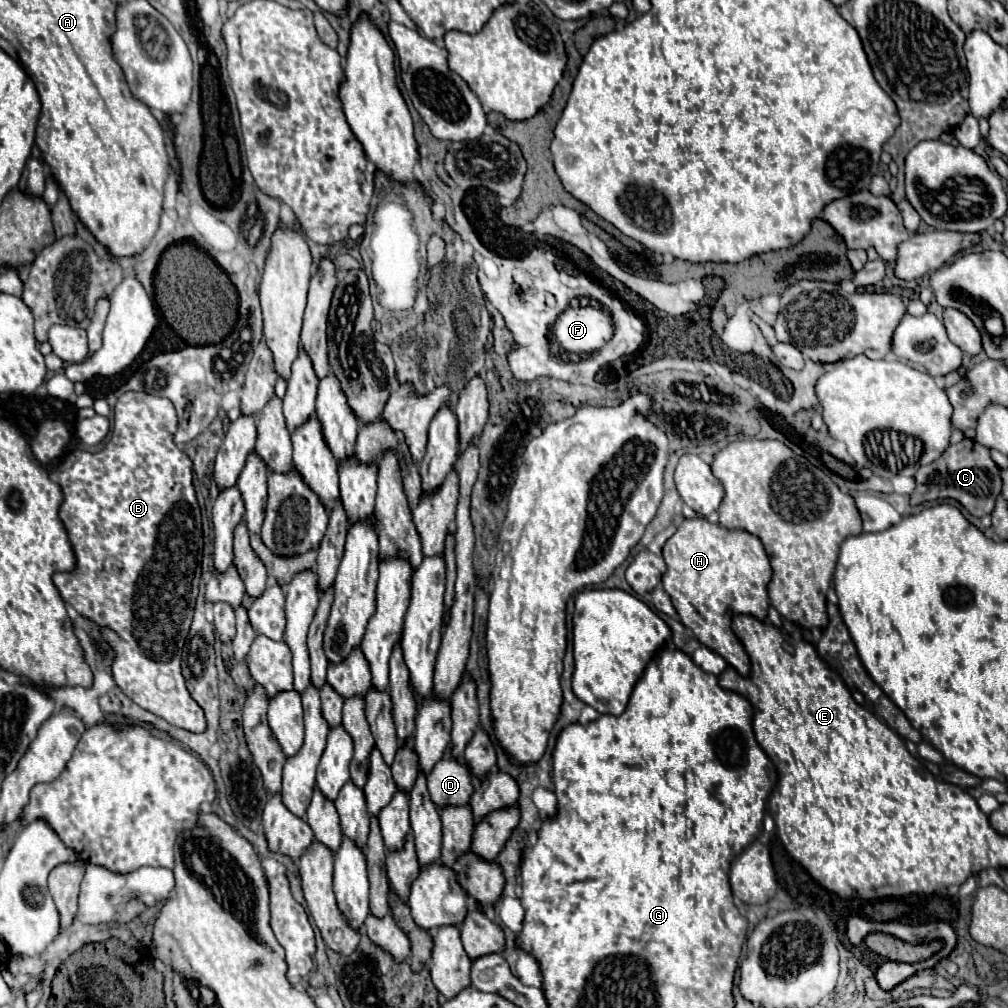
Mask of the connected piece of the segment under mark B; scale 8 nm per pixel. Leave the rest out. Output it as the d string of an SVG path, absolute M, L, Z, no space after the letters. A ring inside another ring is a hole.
M126 392L118 398L114 408L114 432L106 448L98 454L76 449L54 472L50 472L50 478L58 482L64 492L60 518L76 554L76 570L70 574L56 574L54 584L62 600L72 604L80 616L98 624L102 630L114 632L102 636L116 654L112 676L118 688L134 700L134 704L178 728L204 732L204 712L190 698L180 672L180 654L198 596L202 522L192 484L192 460L172 442L176 426L178 416L168 398L146 392ZM106 556L116 556L124 562L124 570L118 576L108 576L104 572L102 562Z

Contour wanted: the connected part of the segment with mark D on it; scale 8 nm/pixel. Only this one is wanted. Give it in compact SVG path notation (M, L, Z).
M446 756L428 774L428 792L440 810L448 806L466 806L474 792L472 774L466 764Z

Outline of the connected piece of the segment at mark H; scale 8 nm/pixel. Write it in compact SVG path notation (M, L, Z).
M694 518L694 520L684 520L676 534L668 538L668 542L662 548L664 560L666 560L666 574L662 578L662 586L672 598L672 604L682 620L684 626L688 626L694 636L708 646L712 652L722 656L740 676L750 676L750 660L748 654L744 652L742 642L734 636L732 632L732 618L734 614L750 614L762 622L768 618L768 608L770 608L770 598L768 598L768 584L772 580L772 566L770 558L764 552L762 542L744 532L744 530L726 530L718 524L710 524L704 518Z

